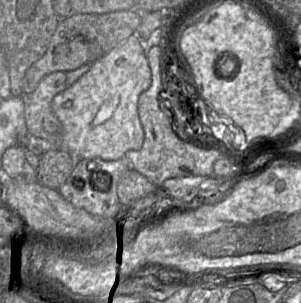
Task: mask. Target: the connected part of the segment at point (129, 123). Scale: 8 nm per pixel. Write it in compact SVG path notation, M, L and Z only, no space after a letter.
M136 33L128 37L124 42L120 43L109 52L98 58L92 63L90 69L82 75L75 83L68 86L64 91L57 94L52 100L52 110L58 120L61 122L62 131L62 147L53 147L66 150L76 159L94 159L100 158L103 160L117 160L125 156L125 154L130 150L138 150L142 147L144 141L144 131L141 125L137 104L141 93L146 91L151 85L151 70L149 67L148 60L145 55L145 51L141 45L141 42Z

